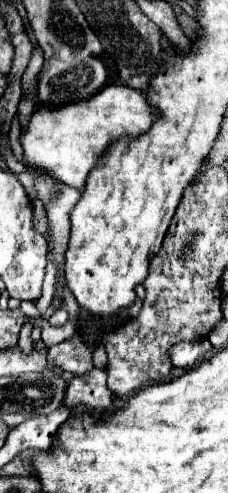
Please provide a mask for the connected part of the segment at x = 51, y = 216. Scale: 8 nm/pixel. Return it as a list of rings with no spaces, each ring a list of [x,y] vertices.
[[[35,173],[35,195],[43,201],[47,211],[47,233],[45,239],[49,243],[51,263],[57,271],[63,269],[63,255],[67,251],[69,241],[69,213],[77,205],[81,191],[73,187],[65,187],[65,183],[57,183],[51,175]]]

